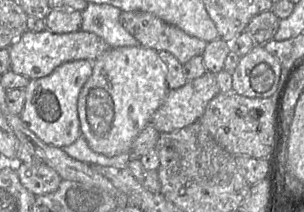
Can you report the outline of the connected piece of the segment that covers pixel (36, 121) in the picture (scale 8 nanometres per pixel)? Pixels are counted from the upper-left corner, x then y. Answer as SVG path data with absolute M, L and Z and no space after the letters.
M74 60L61 64L51 74L31 79L25 90L25 104L20 118L44 143L63 148L81 135L78 118L79 94L92 75L93 61Z

